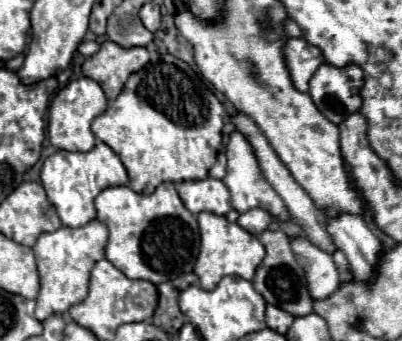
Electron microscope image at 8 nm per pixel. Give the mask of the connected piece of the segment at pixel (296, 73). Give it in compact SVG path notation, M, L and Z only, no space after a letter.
M288 38L282 46L282 52L294 86L300 92L308 92L308 80L312 78L312 72L316 72L316 68L324 62L322 52L304 38Z

